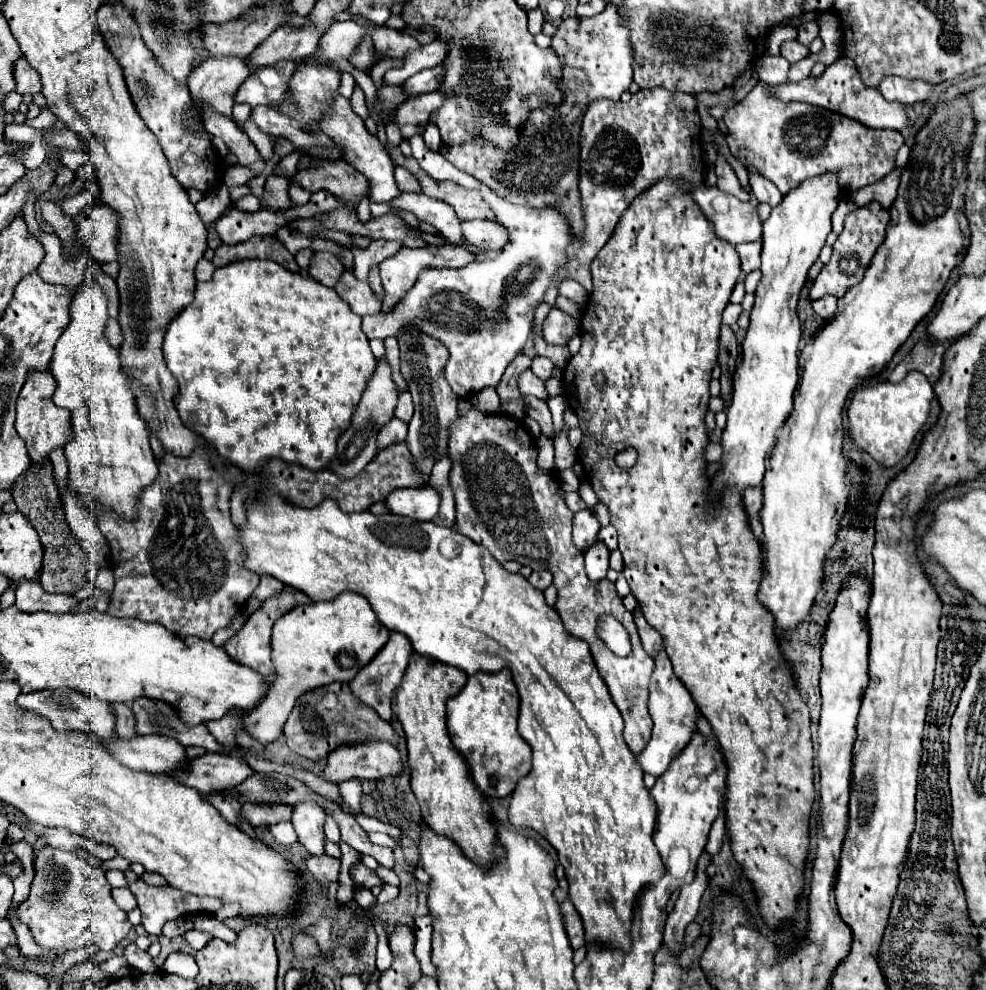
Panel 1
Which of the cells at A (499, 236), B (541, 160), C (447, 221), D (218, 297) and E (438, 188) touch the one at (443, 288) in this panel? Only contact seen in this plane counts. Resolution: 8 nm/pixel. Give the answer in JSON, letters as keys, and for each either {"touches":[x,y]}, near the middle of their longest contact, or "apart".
{"A":{"touches":[505,232]},"B":{"touches":[503,197]},"C":"apart","D":{"touches":[362,329]},"E":{"touches":[456,183]}}

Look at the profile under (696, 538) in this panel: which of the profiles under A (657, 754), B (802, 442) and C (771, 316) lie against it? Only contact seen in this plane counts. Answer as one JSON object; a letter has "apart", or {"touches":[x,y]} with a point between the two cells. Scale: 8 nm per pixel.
{"A":{"touches":[682,681]},"B":{"touches":[758,588]},"C":{"touches":[722,493]}}

